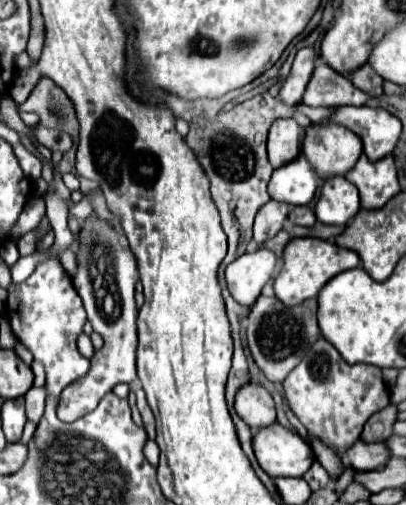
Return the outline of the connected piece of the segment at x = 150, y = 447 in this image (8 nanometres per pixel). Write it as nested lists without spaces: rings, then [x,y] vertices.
[[[149,439],[149,441],[145,443],[145,447],[143,447],[143,453],[145,453],[147,461],[157,467],[157,463],[159,463],[159,447],[157,447],[157,443]]]

